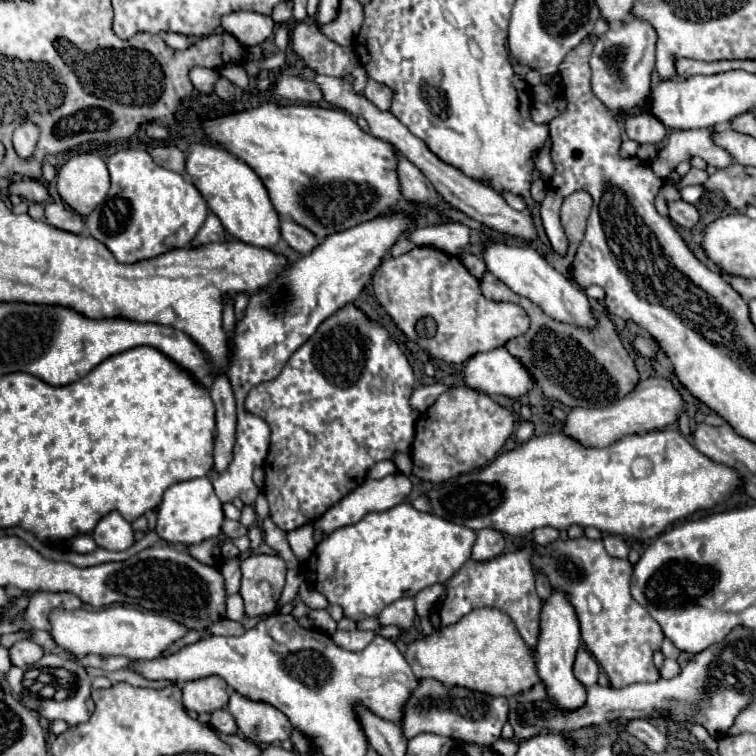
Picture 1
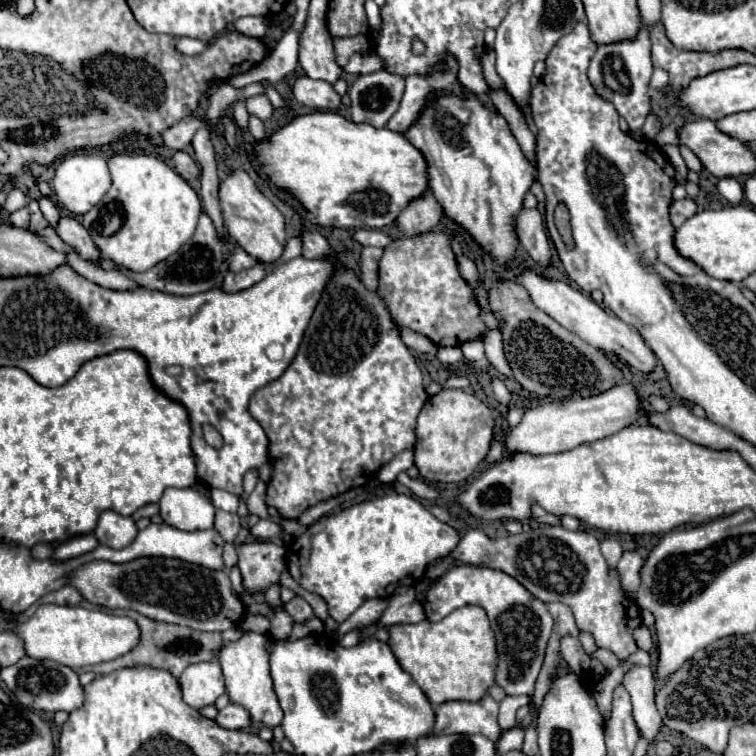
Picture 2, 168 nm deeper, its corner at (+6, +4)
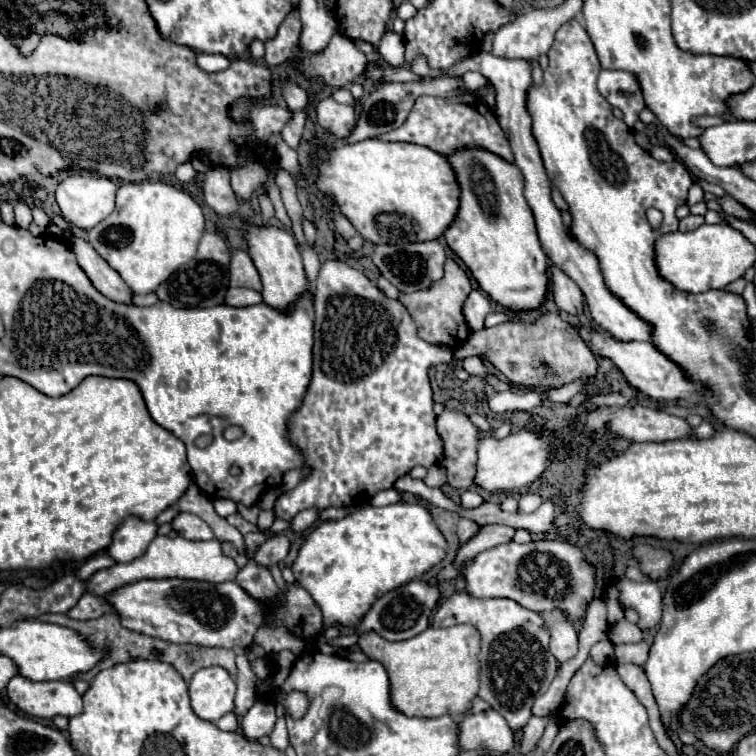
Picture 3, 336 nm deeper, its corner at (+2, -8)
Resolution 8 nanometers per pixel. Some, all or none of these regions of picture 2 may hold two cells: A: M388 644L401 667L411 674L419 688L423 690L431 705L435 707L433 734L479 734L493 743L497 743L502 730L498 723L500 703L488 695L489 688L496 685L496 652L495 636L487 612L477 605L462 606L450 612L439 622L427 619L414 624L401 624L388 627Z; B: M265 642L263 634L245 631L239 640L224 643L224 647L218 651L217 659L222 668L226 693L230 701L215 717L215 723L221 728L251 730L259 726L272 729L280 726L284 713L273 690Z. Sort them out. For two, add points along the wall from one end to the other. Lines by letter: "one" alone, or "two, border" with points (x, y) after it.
A: two, border (487, 695), (485, 694), (476, 700), (450, 699), (441, 702), (435, 708)
B: two, border (230, 703), (237, 703), (248, 714), (253, 726)

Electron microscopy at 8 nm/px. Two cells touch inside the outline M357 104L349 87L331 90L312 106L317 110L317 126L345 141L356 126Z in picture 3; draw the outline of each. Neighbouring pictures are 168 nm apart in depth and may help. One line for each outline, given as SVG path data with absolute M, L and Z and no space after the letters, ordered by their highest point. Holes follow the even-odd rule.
M349 87L331 90L329 94L332 96L333 100L340 102L341 104L346 104L348 106L357 106L358 104L354 96L352 96Z
M327 94L313 104L313 107L317 110L317 126L328 130L339 141L345 141L351 135L356 126L357 106L336 102Z

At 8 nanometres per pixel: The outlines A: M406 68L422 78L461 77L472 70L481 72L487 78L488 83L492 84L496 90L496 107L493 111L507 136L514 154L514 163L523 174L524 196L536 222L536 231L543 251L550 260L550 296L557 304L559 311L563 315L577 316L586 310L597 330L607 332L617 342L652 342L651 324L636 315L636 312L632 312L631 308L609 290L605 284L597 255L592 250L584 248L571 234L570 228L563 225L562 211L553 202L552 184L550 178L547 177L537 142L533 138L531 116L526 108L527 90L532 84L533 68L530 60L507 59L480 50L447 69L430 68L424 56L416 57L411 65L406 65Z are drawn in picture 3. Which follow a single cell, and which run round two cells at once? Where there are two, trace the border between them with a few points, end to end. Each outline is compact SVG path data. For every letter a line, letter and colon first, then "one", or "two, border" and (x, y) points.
A: two, border (550, 264), (556, 265), (578, 287), (582, 293), (586, 309)

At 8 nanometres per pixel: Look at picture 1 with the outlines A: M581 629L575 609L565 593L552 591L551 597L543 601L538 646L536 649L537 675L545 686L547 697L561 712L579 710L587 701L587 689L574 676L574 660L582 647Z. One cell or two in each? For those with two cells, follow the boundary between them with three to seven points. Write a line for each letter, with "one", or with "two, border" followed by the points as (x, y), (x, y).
A: one

